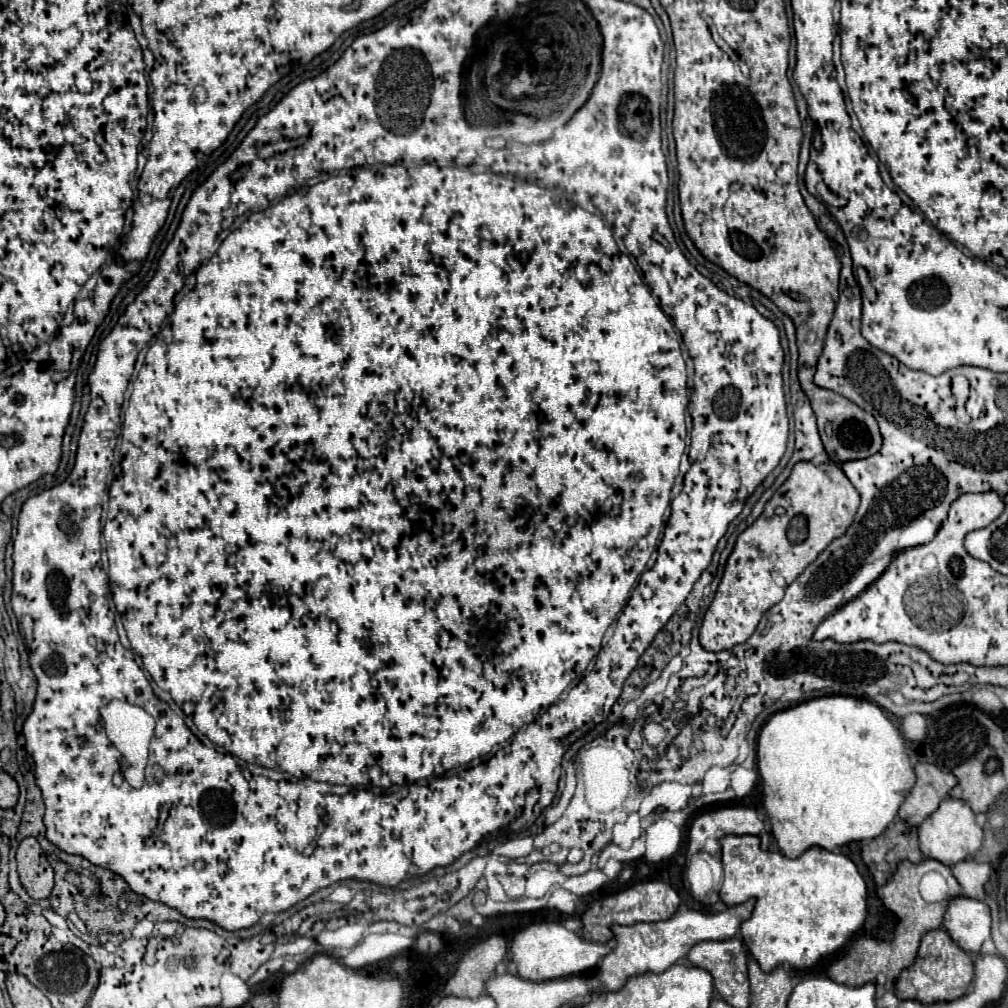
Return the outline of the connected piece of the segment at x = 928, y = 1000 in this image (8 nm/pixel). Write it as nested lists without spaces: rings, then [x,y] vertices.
[[[936,928],[924,934],[918,956],[910,968],[906,968],[896,984],[894,994],[898,1000],[918,1000],[922,1004],[936,1004],[936,1002],[952,1002],[966,994],[974,976],[974,962],[972,956],[966,954],[944,928]]]

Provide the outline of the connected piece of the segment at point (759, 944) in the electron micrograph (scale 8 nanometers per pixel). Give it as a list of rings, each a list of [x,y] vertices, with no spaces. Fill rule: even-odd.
[[[724,836],[720,840],[722,846],[722,862],[724,864],[752,864],[756,868],[756,876],[760,876],[760,896],[756,898],[754,912],[740,926],[742,940],[748,946],[752,958],[760,964],[764,972],[780,964],[790,964],[794,968],[812,968],[820,960],[836,954],[848,938],[864,924],[866,920],[866,884],[860,876],[858,868],[844,854],[834,854],[824,848],[812,846],[800,858],[790,860],[780,852],[764,852],[760,850],[758,836]]]

